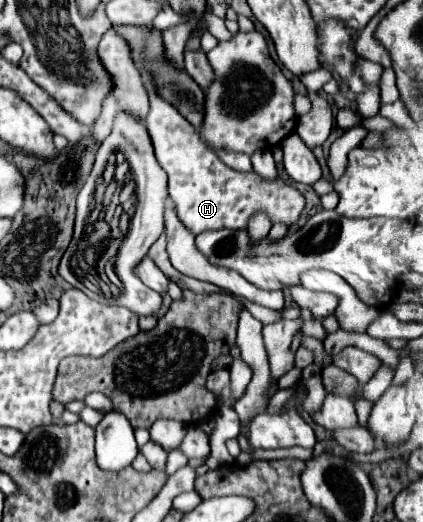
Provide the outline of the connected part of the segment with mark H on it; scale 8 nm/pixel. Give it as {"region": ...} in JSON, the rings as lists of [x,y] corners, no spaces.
{"region":[[[146,78],[146,88],[148,88],[148,94],[150,94],[150,112],[148,112],[150,114],[150,126],[146,122],[146,128],[150,132],[158,164],[168,174],[168,192],[170,192],[170,198],[174,200],[178,218],[192,234],[202,234],[206,230],[222,230],[222,228],[246,230],[248,220],[256,212],[264,212],[272,224],[292,226],[292,224],[298,222],[298,218],[300,218],[300,214],[306,206],[306,200],[294,186],[286,184],[282,178],[266,180],[266,178],[258,176],[256,172],[238,172],[238,170],[228,168],[224,162],[220,162],[218,156],[214,156],[214,152],[208,148],[208,144],[192,128],[192,124],[184,116],[180,116],[180,112],[176,112],[176,108],[172,108],[168,102],[164,102],[156,96],[152,78]]]}

